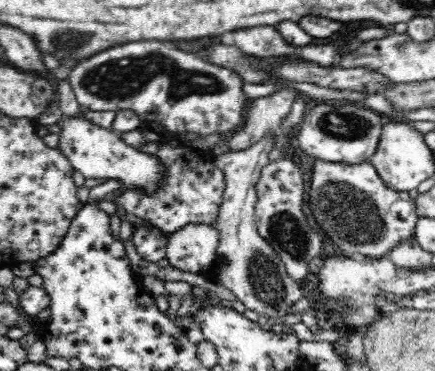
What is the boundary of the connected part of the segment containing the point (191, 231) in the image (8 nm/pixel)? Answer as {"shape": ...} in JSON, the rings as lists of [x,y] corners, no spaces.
{"shape":[[[190,223],[167,238],[166,258],[171,267],[195,274],[210,273],[220,238],[214,225]]]}

